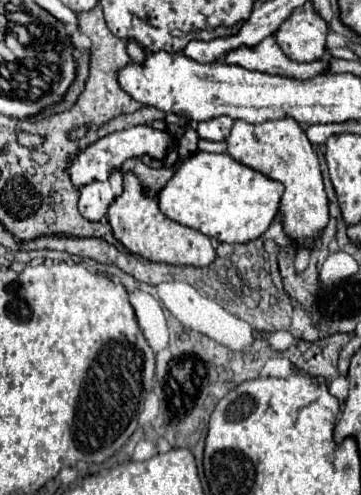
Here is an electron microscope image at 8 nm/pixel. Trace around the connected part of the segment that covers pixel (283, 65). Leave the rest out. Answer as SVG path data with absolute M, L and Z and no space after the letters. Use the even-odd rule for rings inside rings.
M273 37L263 39L255 47L237 47L235 51L227 51L225 63L241 65L249 71L263 71L263 73L295 77L295 79L309 79L313 75L327 71L325 59L313 63L295 63L287 59L287 55L281 51L281 47Z

